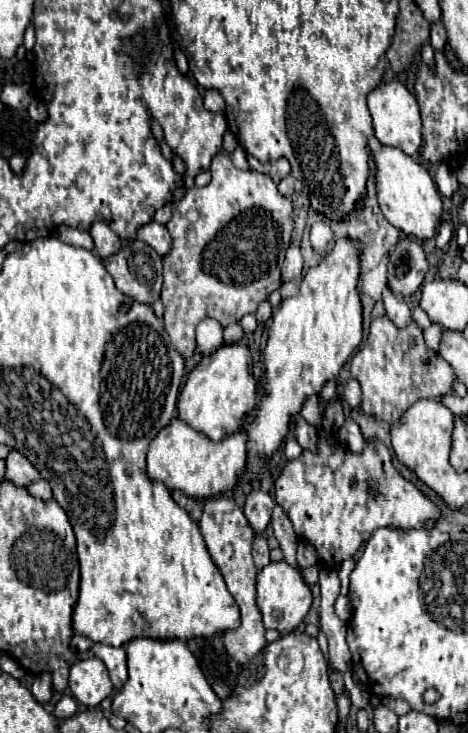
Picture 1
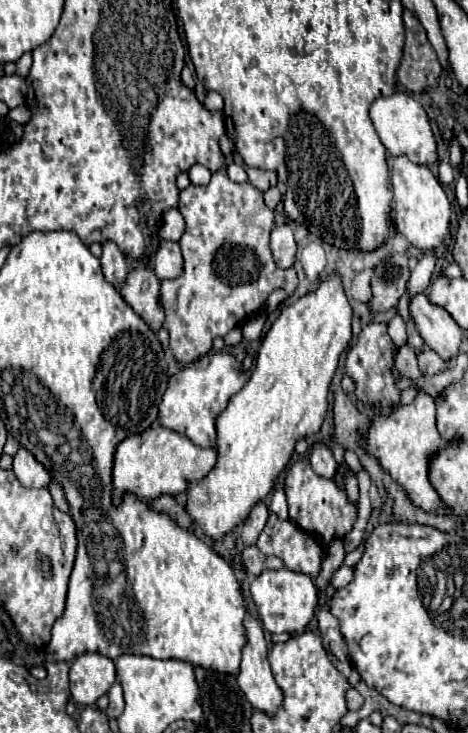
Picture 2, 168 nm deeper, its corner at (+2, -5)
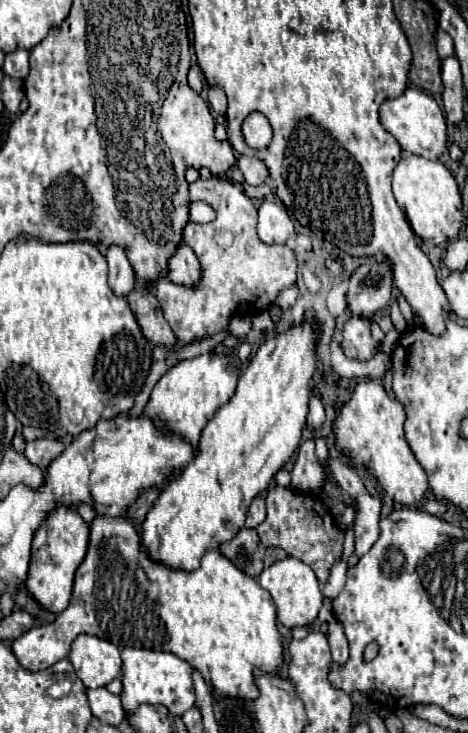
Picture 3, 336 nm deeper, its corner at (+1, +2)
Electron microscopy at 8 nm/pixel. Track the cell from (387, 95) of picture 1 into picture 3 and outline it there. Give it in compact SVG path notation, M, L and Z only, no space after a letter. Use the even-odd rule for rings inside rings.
M409 87L403 95L385 101L379 115L383 127L399 141L403 151L421 155L425 159L439 159L447 149L447 119L429 93Z

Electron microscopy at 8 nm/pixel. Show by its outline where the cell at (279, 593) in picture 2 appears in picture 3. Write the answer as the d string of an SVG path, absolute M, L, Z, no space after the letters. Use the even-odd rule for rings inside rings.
M287 557L283 561L273 563L271 567L265 567L259 583L263 589L267 589L277 605L277 619L293 629L293 627L303 627L303 625L311 625L323 605L323 593L319 589L319 581L313 573L313 569L309 565L305 565L303 561L295 559L295 557Z

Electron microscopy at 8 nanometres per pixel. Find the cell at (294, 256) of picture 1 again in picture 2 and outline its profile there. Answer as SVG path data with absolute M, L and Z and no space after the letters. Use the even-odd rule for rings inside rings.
M280 224L272 230L270 236L270 248L274 254L274 260L280 268L292 268L294 256L296 256L296 240L292 234L290 224Z

